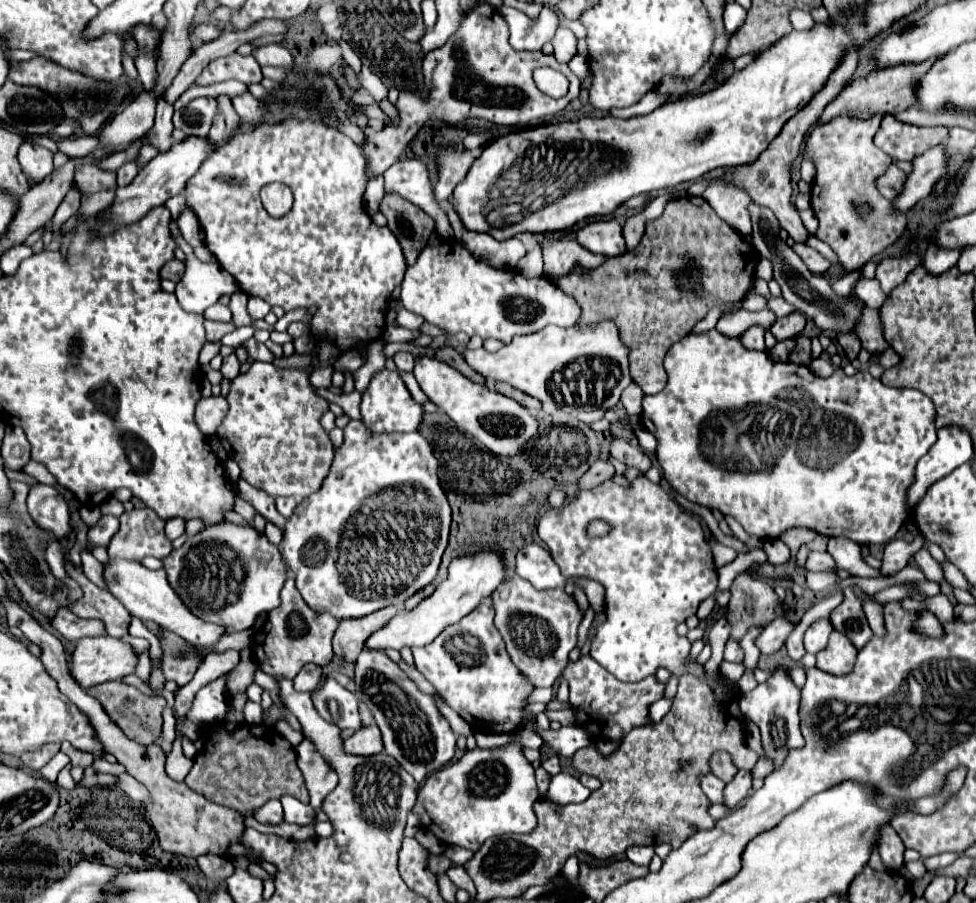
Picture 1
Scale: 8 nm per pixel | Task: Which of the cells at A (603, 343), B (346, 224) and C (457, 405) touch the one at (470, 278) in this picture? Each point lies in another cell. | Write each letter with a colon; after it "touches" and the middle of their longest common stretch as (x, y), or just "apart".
A: touches (541, 329)
B: touches (403, 276)
C: apart

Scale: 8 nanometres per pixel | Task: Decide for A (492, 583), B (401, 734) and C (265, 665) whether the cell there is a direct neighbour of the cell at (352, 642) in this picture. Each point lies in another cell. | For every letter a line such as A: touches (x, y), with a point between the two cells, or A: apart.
A: touches (379, 628)
B: touches (357, 656)
C: touches (332, 639)

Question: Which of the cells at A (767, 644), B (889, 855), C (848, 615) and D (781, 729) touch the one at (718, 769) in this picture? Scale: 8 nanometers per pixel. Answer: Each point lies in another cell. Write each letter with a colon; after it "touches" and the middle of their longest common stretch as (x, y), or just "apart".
A: apart
B: apart
C: apart
D: apart

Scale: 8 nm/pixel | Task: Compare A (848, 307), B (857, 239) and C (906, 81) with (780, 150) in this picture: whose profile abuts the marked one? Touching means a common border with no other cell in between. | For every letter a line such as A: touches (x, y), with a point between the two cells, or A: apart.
A: touches (769, 209)
B: touches (805, 138)
C: touches (833, 99)

